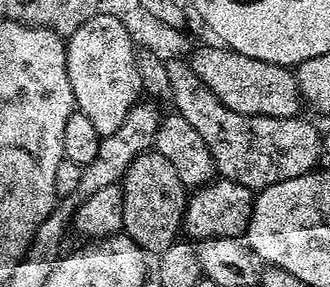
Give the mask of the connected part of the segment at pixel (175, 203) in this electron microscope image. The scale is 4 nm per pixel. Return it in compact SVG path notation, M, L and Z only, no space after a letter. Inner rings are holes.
M155 150L138 154L134 162L125 169L122 177L122 232L143 248L145 253L159 254L177 243L184 223L186 189L178 178L174 166L162 158ZM153 252L153 253L152 253Z

